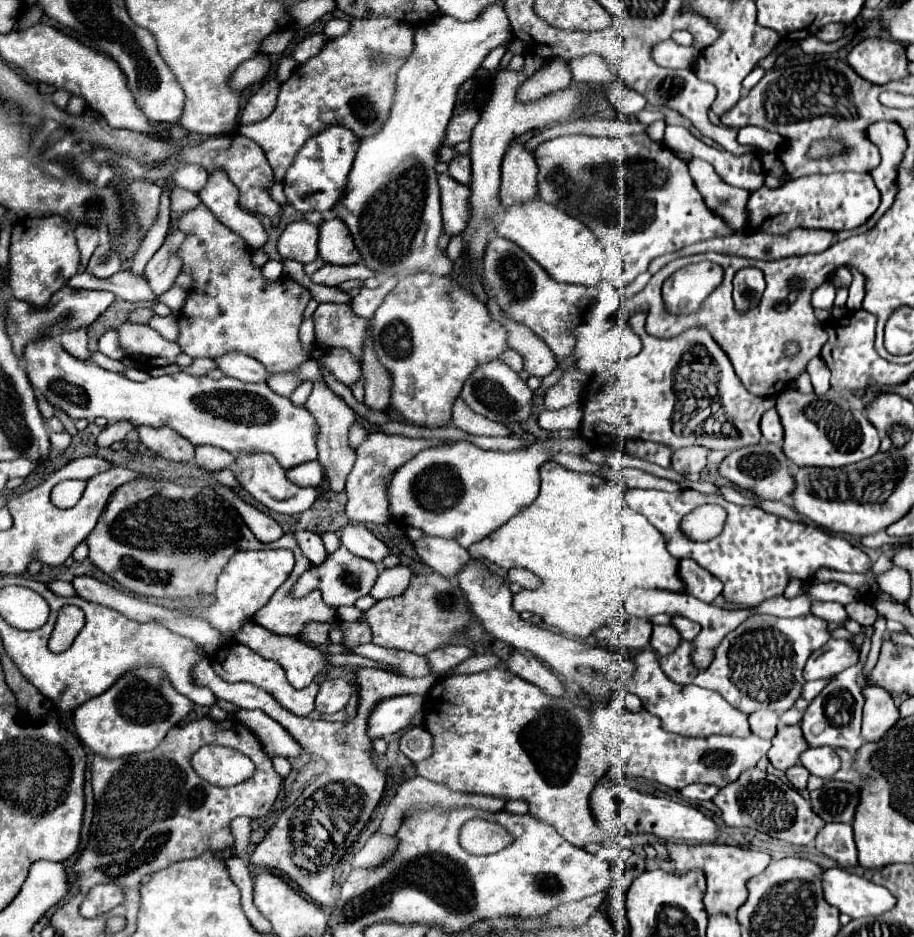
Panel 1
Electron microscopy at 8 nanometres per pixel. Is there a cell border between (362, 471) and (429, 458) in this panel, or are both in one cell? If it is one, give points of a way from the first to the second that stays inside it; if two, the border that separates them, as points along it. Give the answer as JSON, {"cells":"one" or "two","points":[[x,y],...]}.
{"cells":"two","points":[[388,507],[388,480],[392,479],[396,468],[402,467],[409,459],[412,459],[423,449],[453,444],[454,442]]}

